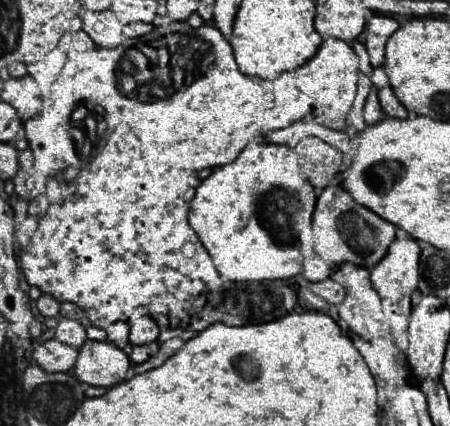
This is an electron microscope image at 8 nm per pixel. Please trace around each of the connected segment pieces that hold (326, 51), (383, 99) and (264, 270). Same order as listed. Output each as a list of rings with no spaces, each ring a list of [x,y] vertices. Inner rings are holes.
[[[325,38],[323,44],[317,48],[317,52],[303,62],[299,68],[293,70],[295,84],[301,92],[311,96],[315,114],[329,126],[343,130],[347,126],[347,114],[353,106],[355,94],[357,94],[357,80],[359,80],[359,58],[353,52],[353,48],[339,40],[339,38]]]
[[[385,86],[381,90],[377,90],[377,100],[379,100],[379,106],[381,110],[387,114],[387,116],[407,116],[407,108],[397,100],[395,92],[391,86]]]
[[[257,138],[239,154],[235,162],[215,168],[215,172],[207,180],[203,180],[189,208],[189,224],[199,234],[201,242],[205,244],[217,266],[217,272],[225,280],[291,280],[303,272],[299,234],[295,230],[295,214],[305,208],[305,194],[313,194],[315,198],[315,188],[301,172],[299,156],[293,152],[293,148],[263,144],[261,138]]]

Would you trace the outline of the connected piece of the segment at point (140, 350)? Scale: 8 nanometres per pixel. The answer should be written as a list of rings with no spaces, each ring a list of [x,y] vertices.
[[[151,342],[151,344],[145,344],[145,346],[135,346],[133,348],[133,354],[131,354],[131,362],[135,366],[147,362],[151,356],[155,356],[159,352],[159,344],[157,342]]]

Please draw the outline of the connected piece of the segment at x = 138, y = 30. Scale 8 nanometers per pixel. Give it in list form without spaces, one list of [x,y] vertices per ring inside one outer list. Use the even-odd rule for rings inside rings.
[[[131,22],[131,24],[125,24],[123,26],[123,34],[127,38],[133,38],[133,36],[143,36],[151,30],[151,24],[143,24],[143,22]]]

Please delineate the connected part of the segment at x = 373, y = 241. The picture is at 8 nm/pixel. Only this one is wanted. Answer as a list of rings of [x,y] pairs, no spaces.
[[[333,184],[321,192],[313,216],[313,248],[329,266],[353,262],[369,270],[385,258],[385,254],[389,252],[389,244],[395,238],[397,228],[393,224],[359,206],[343,188]]]

